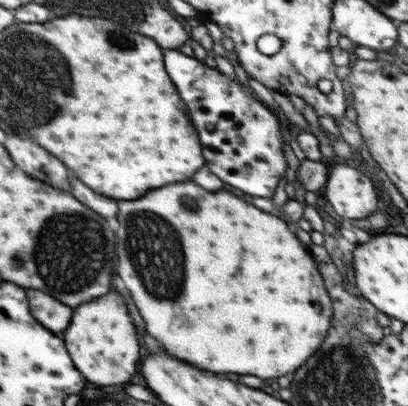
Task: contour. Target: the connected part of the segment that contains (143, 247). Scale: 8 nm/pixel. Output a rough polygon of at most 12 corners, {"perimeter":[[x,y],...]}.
{"perimeter":[[225,190],[117,202],[117,276],[166,354],[277,378],[331,304]]}

